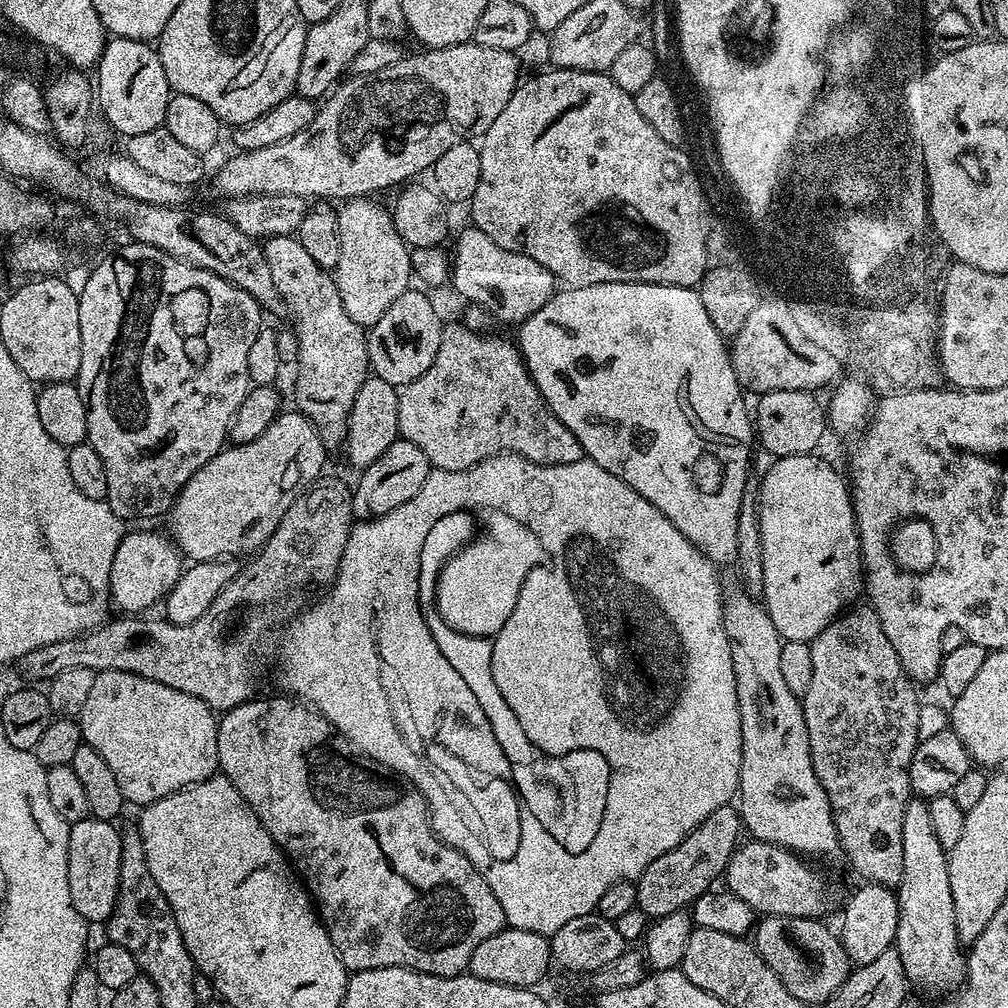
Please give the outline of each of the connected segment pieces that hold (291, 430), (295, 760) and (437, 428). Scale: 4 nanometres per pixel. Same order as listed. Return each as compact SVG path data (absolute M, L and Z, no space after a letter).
M299 410L291 411L281 411L262 438L225 447L176 495L170 536L189 561L232 558L239 548L265 544L282 522L282 514L321 479L326 446L320 432Z
M288 694L279 695L272 696L269 700L253 698L219 717L216 726L219 771L235 786L238 794L246 798L254 814L258 814L262 826L266 826L270 838L274 838L274 842L290 861L297 877L312 897L314 907L345 968L349 973L375 968L413 968L416 972L425 972L431 976L461 975L467 969L470 954L474 954L478 942L486 942L486 938L498 934L506 926L504 911L502 906L498 906L496 890L486 886L482 874L478 874L476 867L458 849L443 844L439 835L433 832L431 823L426 822L429 819L428 804L411 780L356 751L325 716L320 715L303 699L293 698Z
M462 322L445 323L442 346L430 362L430 370L399 389L398 426L403 439L414 442L433 468L466 470L499 452L513 452L536 464L566 466L585 459L582 446L548 408L543 394L528 373L528 365L515 343L500 336L475 332Z

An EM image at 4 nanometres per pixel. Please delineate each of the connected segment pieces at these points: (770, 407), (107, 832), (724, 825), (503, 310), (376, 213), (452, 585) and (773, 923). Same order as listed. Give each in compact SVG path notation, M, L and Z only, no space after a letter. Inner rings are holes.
M774 390L765 392L754 404L754 434L758 444L769 452L769 457L807 456L817 451L824 431L829 431L830 425L826 415L825 405L820 404L816 392L802 390Z
M80 820L76 824L71 825L68 830L68 877L70 878L70 902L74 902L74 910L78 910L81 920L87 920L89 925L103 925L112 916L112 911L116 905L118 898L118 886L120 885L120 838L121 829L116 829L117 825L110 820Z
M723 804L710 818L706 818L674 850L666 850L662 858L654 858L650 866L635 881L638 907L650 918L665 916L671 912L687 909L704 892L713 887L716 879L728 871L732 853L742 836L742 821L739 811L732 804Z
M467 226L460 232L460 237L456 240L456 249L450 252L450 284L456 288L463 298L466 298L469 305L482 308L488 313L493 321L501 320L504 324L519 326L530 314L542 310L546 302L557 291L558 281L555 276L546 270L534 258L526 258L526 254L514 254L514 250L502 250L494 238L482 234L482 230L475 226Z
M357 198L349 200L338 212L338 234L342 242L342 258L338 258L338 266L334 270L338 293L341 295L342 306L346 313L359 324L370 326L394 306L394 298L409 291L411 280L414 280L412 270L412 252L399 233L396 232L393 213L375 204L372 198Z
M473 514L471 519L480 527L481 535L461 552L459 549L450 566L444 570L440 582L440 608L455 632L492 636L502 616L492 612L492 604L488 600L516 601L522 574L540 558L540 546L530 532L504 516L494 518L494 514ZM452 600L460 600L456 608L453 608Z
M766 916L754 928L756 953L778 974L782 986L794 998L810 1006L823 1006L846 982L850 971L850 961L839 935L822 921L810 916Z

